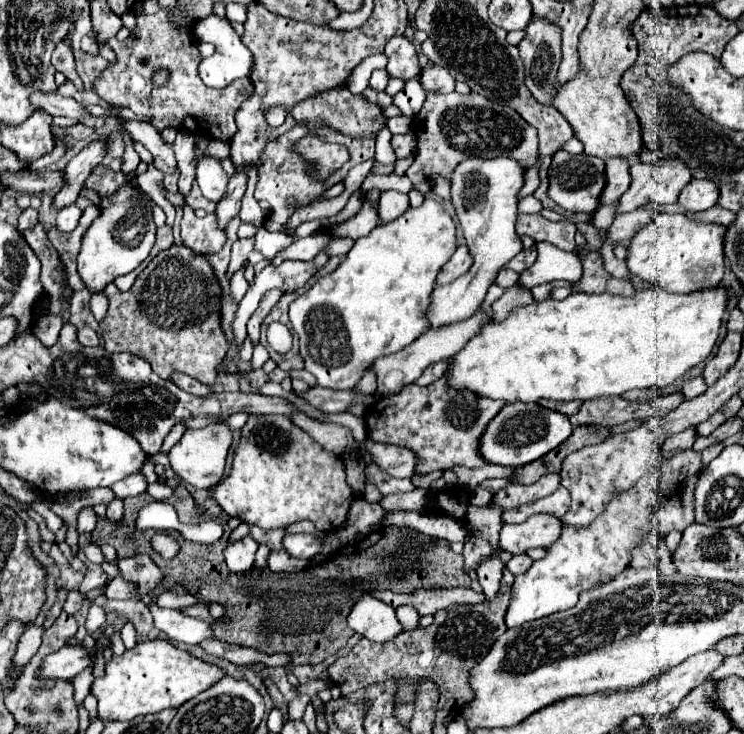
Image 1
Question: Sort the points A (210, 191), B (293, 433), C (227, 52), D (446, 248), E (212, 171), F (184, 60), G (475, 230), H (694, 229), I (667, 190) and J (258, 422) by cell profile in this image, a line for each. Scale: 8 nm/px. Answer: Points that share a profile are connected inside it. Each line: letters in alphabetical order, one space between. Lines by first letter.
A E
B J
C
D
F
G
H
I

